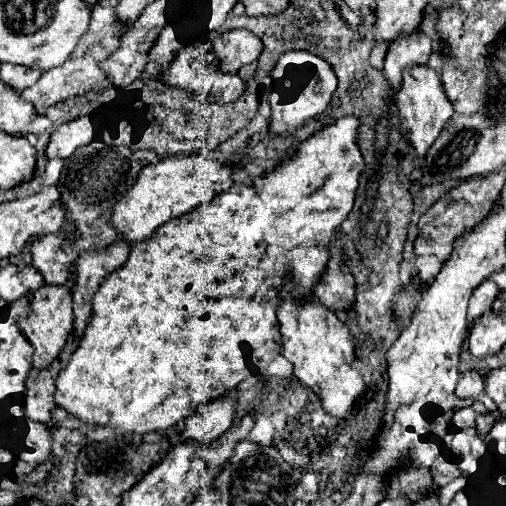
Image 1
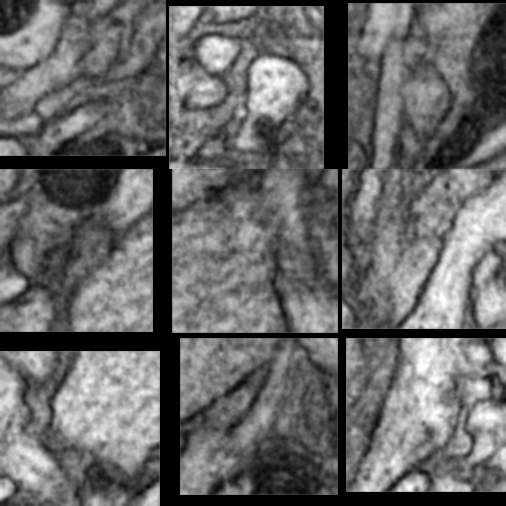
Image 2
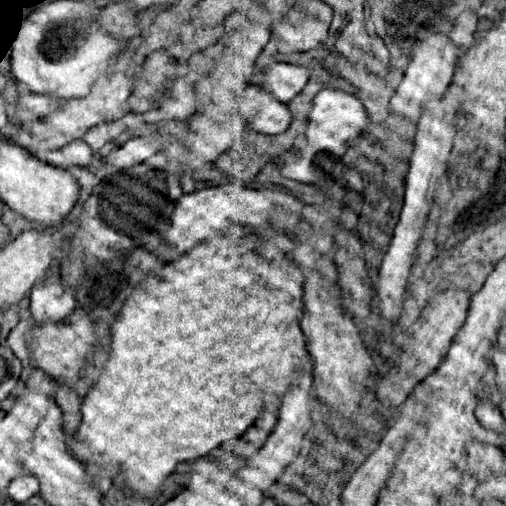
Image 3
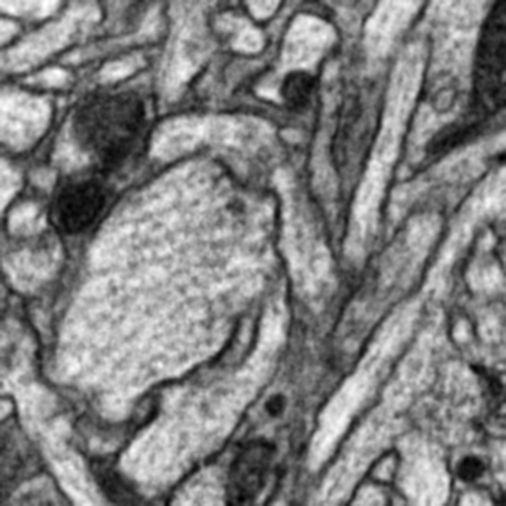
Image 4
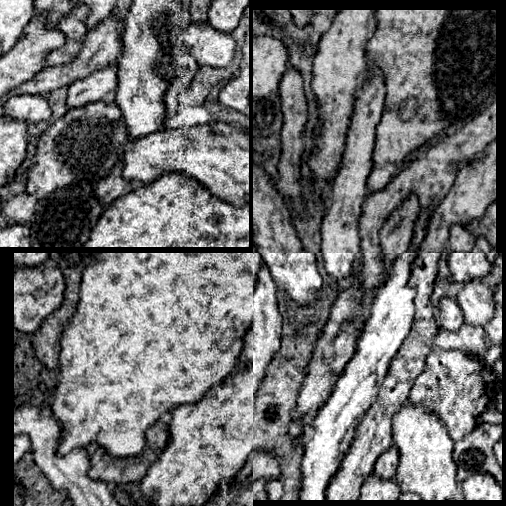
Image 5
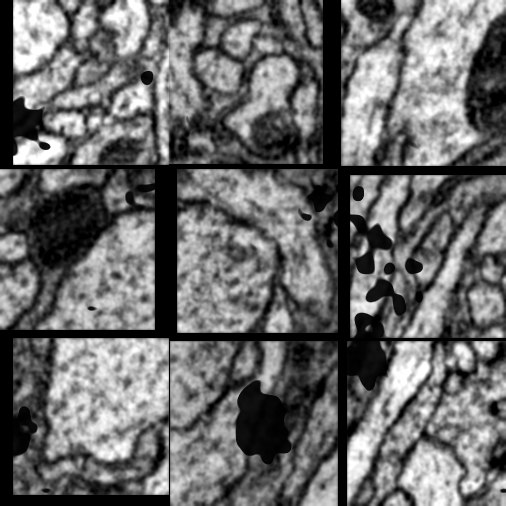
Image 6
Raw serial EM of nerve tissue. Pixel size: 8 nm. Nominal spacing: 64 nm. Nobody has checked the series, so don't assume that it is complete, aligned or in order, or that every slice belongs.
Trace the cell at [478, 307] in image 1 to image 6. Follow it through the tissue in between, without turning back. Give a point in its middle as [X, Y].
[492, 271]

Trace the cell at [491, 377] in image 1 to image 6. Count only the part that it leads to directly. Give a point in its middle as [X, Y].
[486, 345]

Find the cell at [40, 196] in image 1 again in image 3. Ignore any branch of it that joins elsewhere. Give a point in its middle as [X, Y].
[18, 268]

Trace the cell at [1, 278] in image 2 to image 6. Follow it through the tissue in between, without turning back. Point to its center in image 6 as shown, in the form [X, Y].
[14, 248]

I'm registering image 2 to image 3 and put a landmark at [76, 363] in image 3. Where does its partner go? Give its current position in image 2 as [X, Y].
[41, 359]

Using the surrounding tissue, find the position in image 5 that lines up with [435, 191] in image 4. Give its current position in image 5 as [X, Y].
[407, 201]

